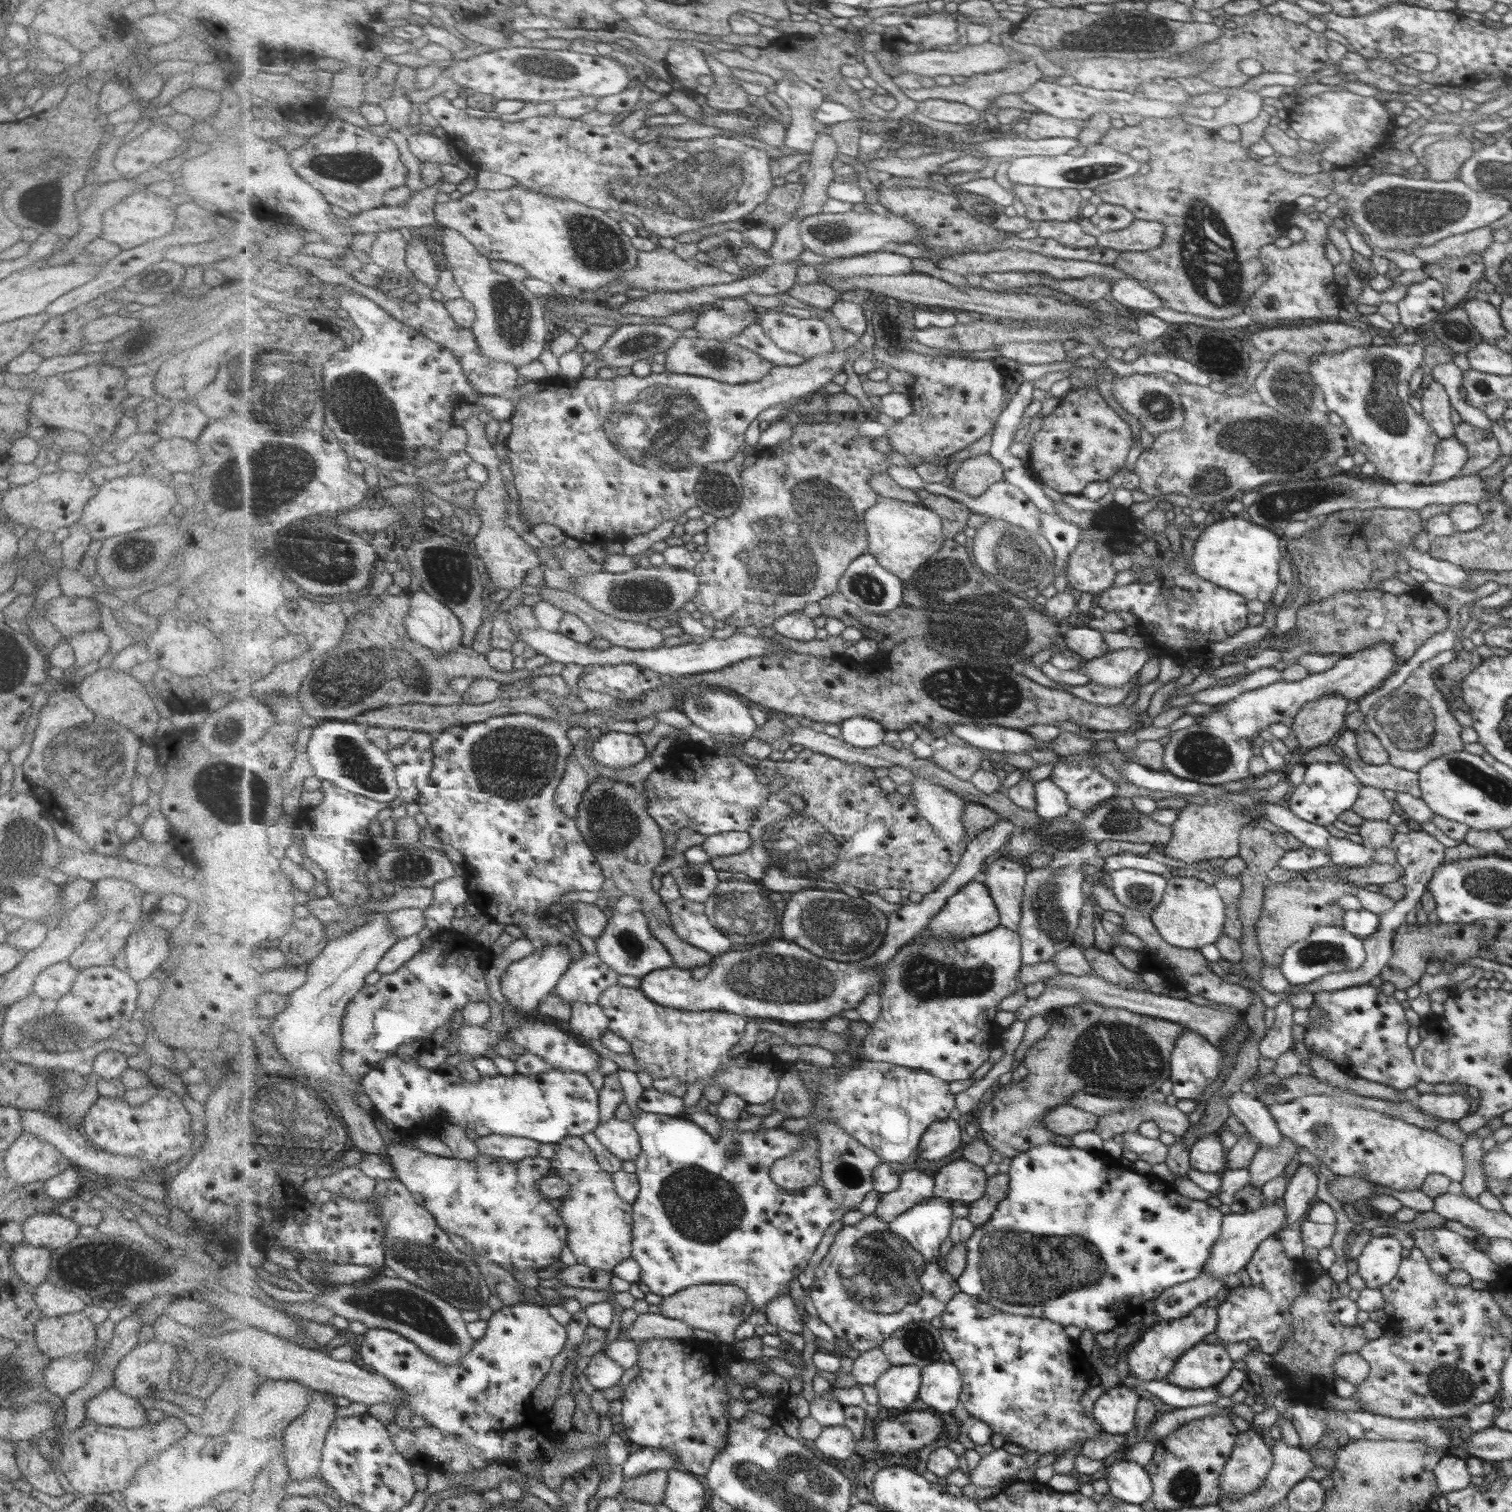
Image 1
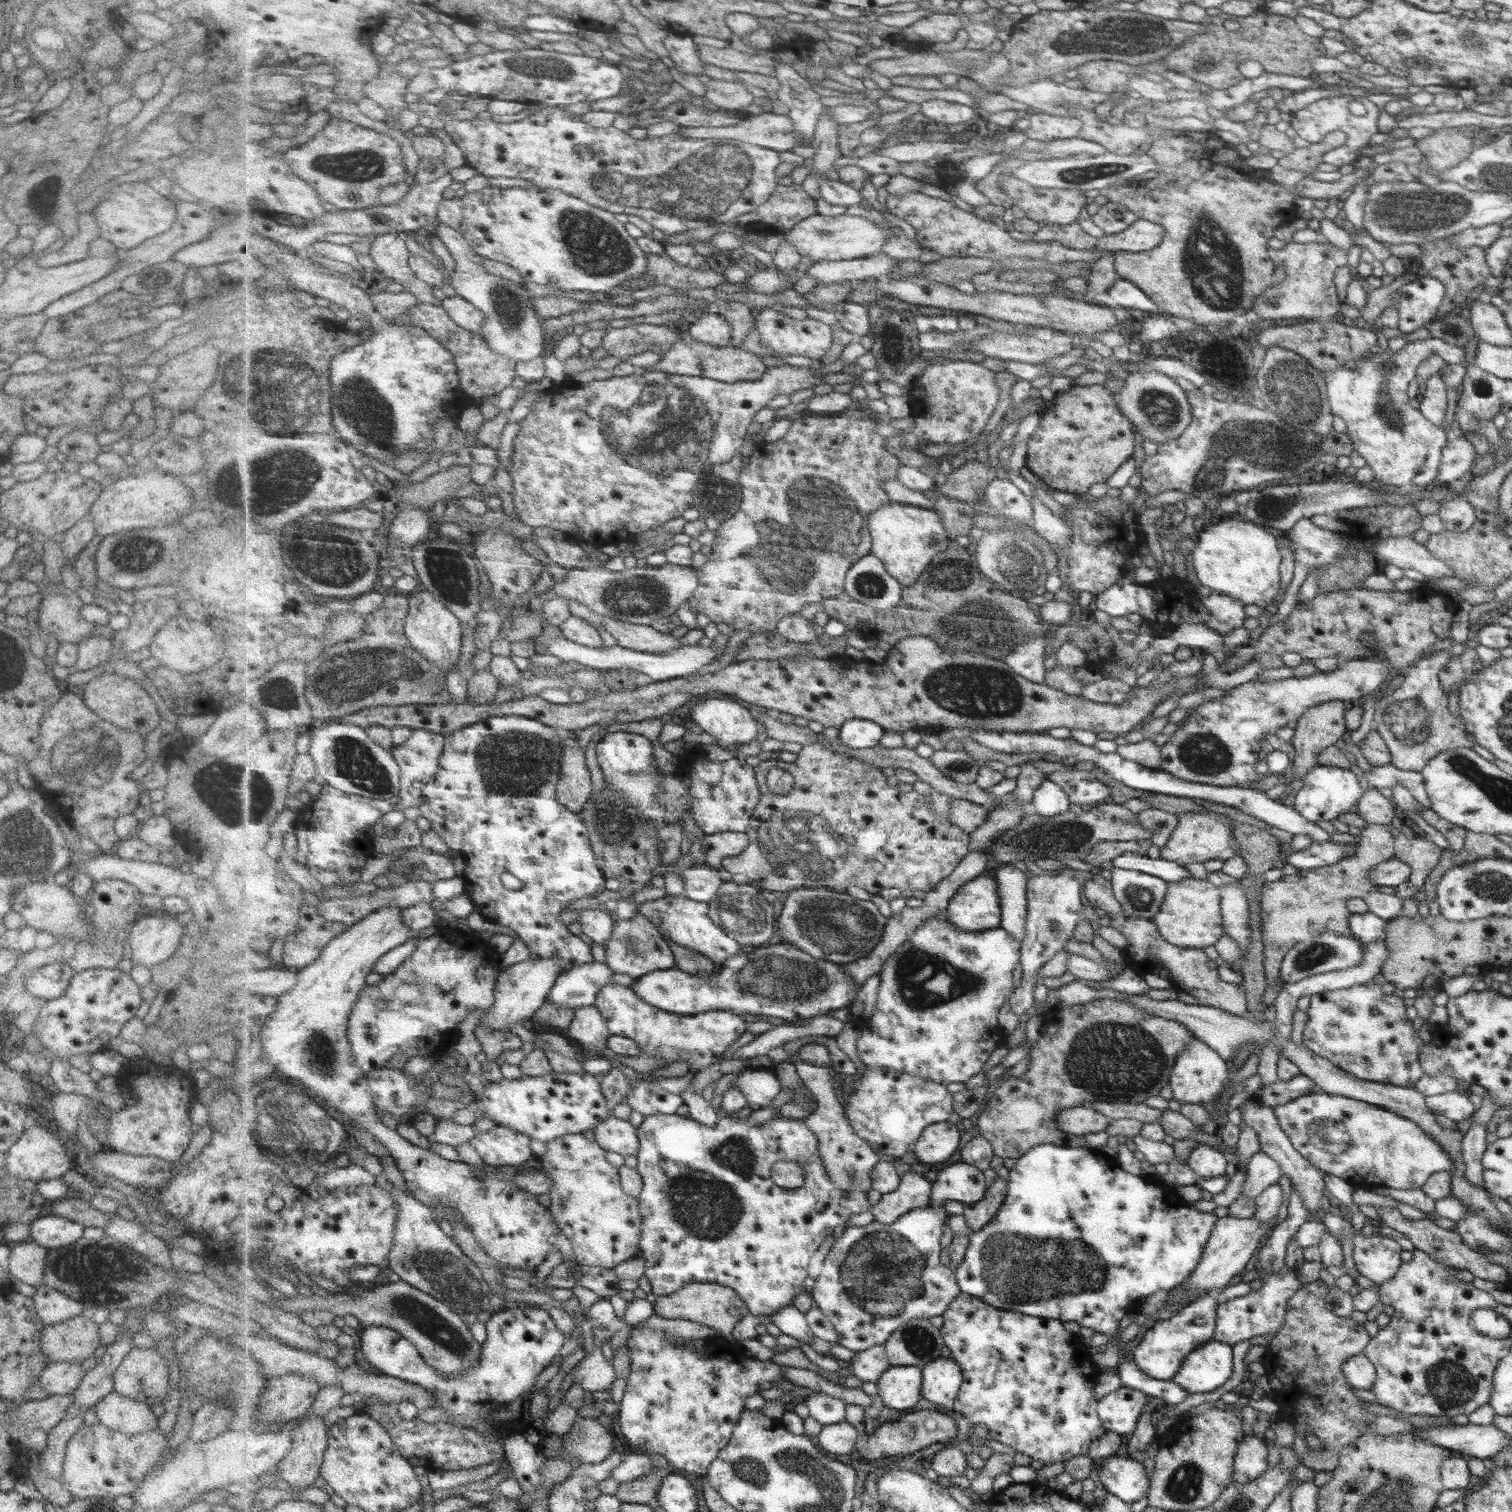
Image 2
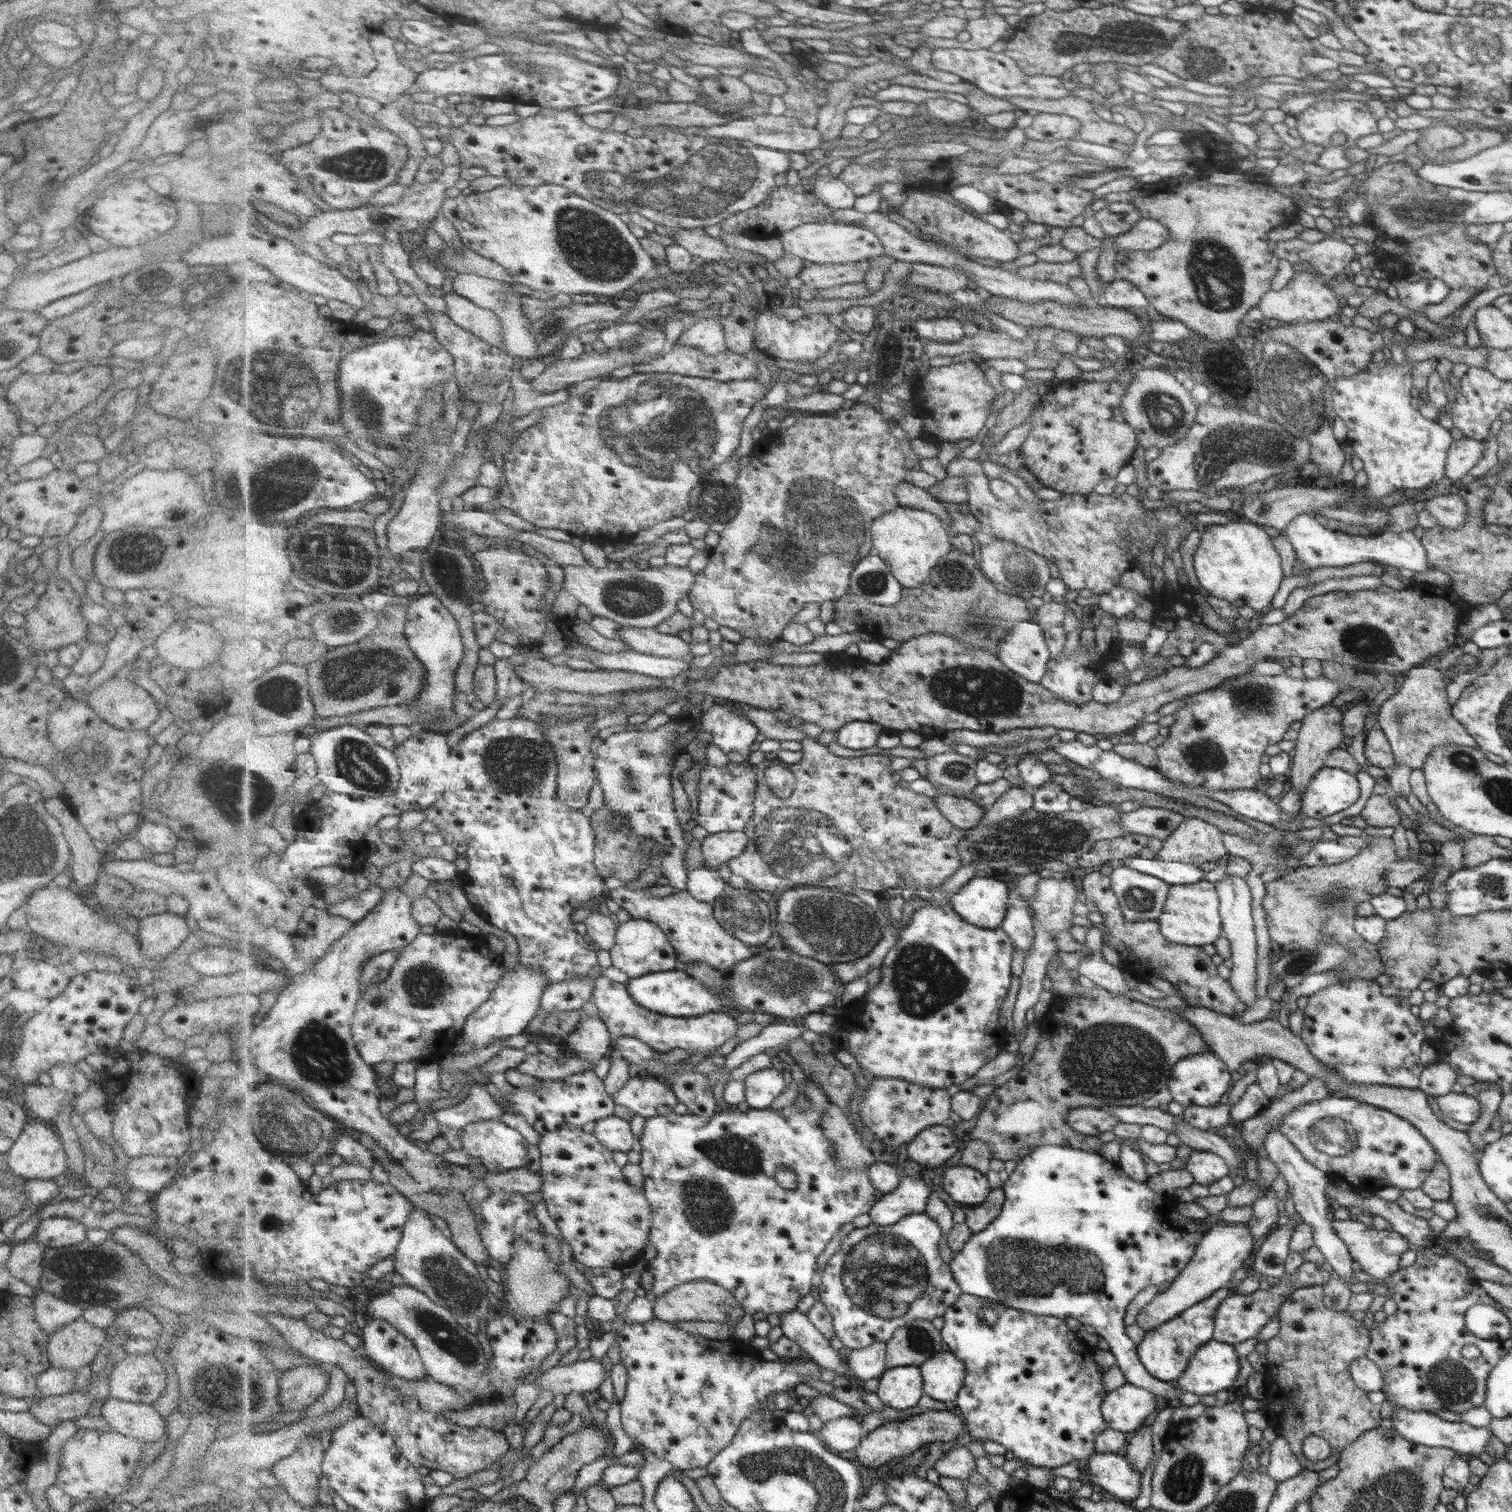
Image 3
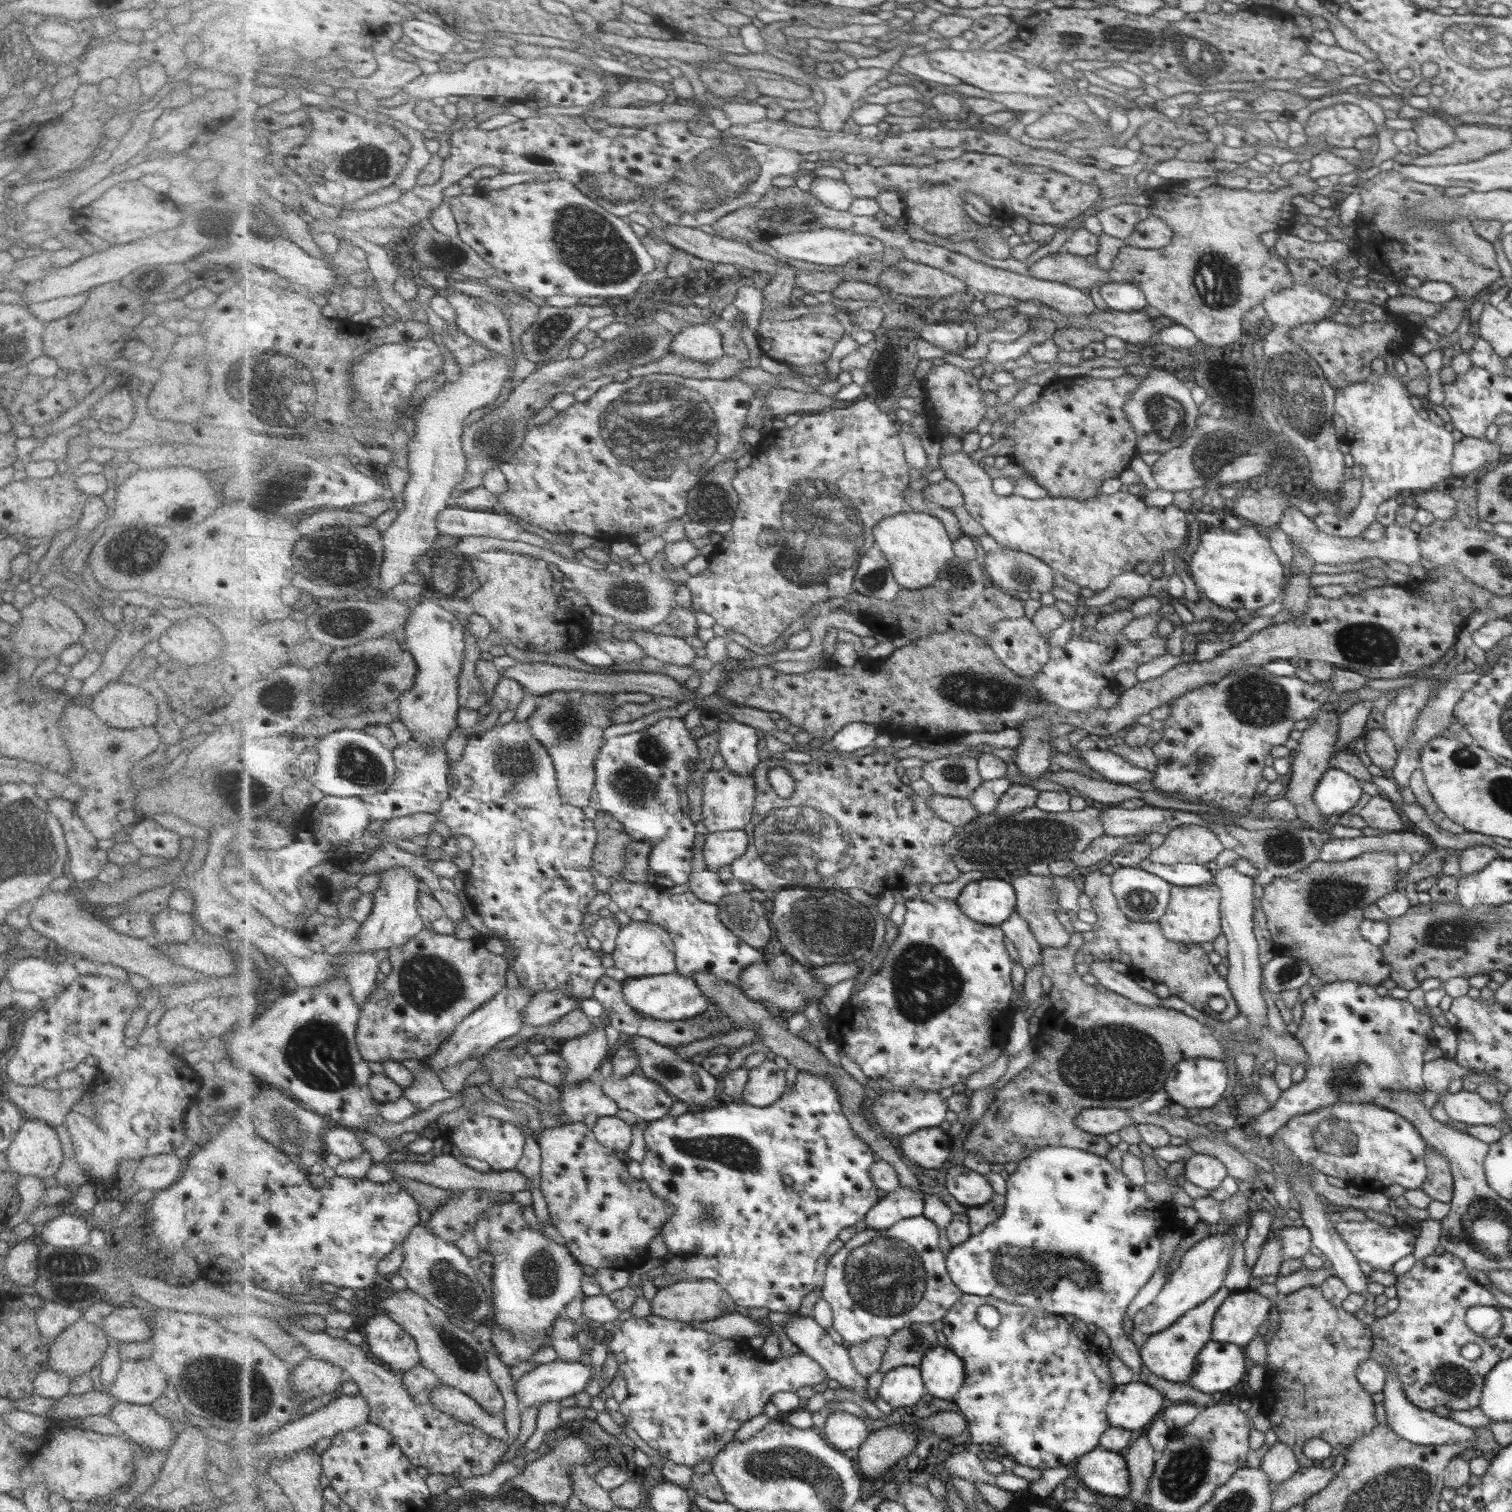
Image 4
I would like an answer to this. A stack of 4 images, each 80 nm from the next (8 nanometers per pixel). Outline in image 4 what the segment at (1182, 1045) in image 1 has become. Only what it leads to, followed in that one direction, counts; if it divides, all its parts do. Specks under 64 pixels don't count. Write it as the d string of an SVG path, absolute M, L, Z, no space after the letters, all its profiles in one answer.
M1192 1058L1178 1062L1165 1082L1165 1090L1172 1104L1186 1109L1211 1108L1222 1098L1229 1079L1225 1062Z

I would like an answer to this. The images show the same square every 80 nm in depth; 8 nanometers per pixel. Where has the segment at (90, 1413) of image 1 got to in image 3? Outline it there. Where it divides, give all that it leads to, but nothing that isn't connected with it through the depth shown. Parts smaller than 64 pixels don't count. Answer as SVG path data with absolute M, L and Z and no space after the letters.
M107 1398L103 1400L101 1417L112 1431L150 1443L164 1435L164 1417L150 1404Z

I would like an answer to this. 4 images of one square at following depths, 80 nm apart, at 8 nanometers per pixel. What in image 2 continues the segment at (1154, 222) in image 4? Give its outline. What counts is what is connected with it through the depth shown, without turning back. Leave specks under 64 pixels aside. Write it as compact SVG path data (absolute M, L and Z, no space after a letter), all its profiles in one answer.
M1136 219L1126 230L1097 238L1094 249L1112 253L1144 253L1155 249L1164 237L1165 228L1159 223Z

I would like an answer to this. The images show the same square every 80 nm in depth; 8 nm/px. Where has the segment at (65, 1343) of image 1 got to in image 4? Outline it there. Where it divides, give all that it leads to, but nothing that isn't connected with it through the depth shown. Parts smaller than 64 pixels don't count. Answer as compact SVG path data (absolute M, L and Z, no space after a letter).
M84 1318L78 1319L74 1324L67 1326L49 1344L49 1368L70 1377L71 1380L78 1375L88 1374L92 1368L100 1364L106 1348L108 1348L107 1334L100 1326L90 1324Z

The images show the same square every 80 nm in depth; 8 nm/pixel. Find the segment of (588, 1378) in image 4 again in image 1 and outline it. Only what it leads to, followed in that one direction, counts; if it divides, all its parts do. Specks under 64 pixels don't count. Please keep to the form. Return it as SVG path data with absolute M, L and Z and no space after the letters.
M600 1351L592 1357L591 1365L585 1373L594 1387L603 1390L618 1386L626 1374L626 1369L610 1358L606 1352Z

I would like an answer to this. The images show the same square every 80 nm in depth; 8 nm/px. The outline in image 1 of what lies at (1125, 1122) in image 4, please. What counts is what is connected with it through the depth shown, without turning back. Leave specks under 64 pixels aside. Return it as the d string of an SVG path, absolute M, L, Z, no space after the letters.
M1064 1103L1062 1106L1056 1106L1054 1110L1050 1110L1050 1114L1046 1114L1044 1125L1054 1134L1072 1137L1078 1132L1094 1130L1098 1126L1098 1120L1100 1117L1089 1111L1082 1111Z

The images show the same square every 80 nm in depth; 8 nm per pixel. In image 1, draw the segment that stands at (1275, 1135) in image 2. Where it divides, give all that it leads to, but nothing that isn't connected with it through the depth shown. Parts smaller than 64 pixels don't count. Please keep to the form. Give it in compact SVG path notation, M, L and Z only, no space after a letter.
M1238 1091L1225 1100L1228 1111L1257 1139L1262 1148L1274 1150L1281 1141L1282 1133L1276 1121L1268 1113L1268 1105L1260 1102L1253 1093Z

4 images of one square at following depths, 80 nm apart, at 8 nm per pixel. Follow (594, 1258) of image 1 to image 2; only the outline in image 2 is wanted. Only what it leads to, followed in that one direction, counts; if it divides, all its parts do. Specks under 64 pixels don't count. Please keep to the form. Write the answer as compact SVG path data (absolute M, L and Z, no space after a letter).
M570 1134L547 1143L547 1150L542 1157L544 1170L555 1182L549 1193L551 1209L562 1227L564 1234L572 1242L576 1261L579 1265L614 1269L622 1262L640 1256L641 1236L645 1228L644 1214L641 1213L640 1196L628 1194L622 1186L622 1177L606 1156L598 1140L590 1140L586 1134Z

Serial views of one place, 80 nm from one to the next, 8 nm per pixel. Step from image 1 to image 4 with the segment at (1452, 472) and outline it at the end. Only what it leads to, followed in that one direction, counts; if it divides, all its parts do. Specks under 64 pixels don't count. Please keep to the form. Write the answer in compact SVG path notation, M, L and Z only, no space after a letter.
M1464 437L1455 445L1453 473L1455 477L1463 477L1476 470L1484 462L1497 464L1500 458L1499 446L1488 439Z

